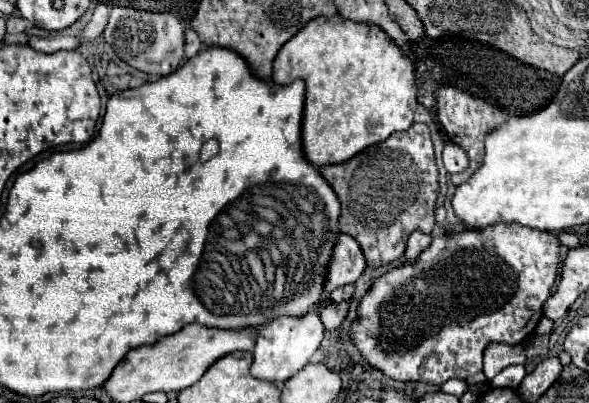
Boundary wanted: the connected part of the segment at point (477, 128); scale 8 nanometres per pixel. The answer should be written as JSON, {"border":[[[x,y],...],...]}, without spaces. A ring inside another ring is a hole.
{"border":[[[450,86],[438,88],[436,98],[438,98],[436,110],[438,110],[438,120],[440,120],[442,128],[446,130],[448,138],[450,138],[452,142],[456,142],[458,146],[462,146],[462,148],[468,152],[468,158],[470,158],[468,168],[466,168],[464,172],[452,176],[452,182],[454,182],[456,186],[460,186],[460,184],[464,184],[464,182],[478,170],[478,166],[480,166],[480,162],[482,162],[482,158],[484,158],[484,138],[486,138],[494,128],[498,128],[500,124],[504,124],[504,122],[508,120],[508,112],[500,110],[498,106],[494,106],[494,104],[490,104],[490,102],[482,102],[482,100],[478,100],[478,98],[470,98],[466,92],[462,92],[462,90],[458,90],[458,88],[450,88]]]}

